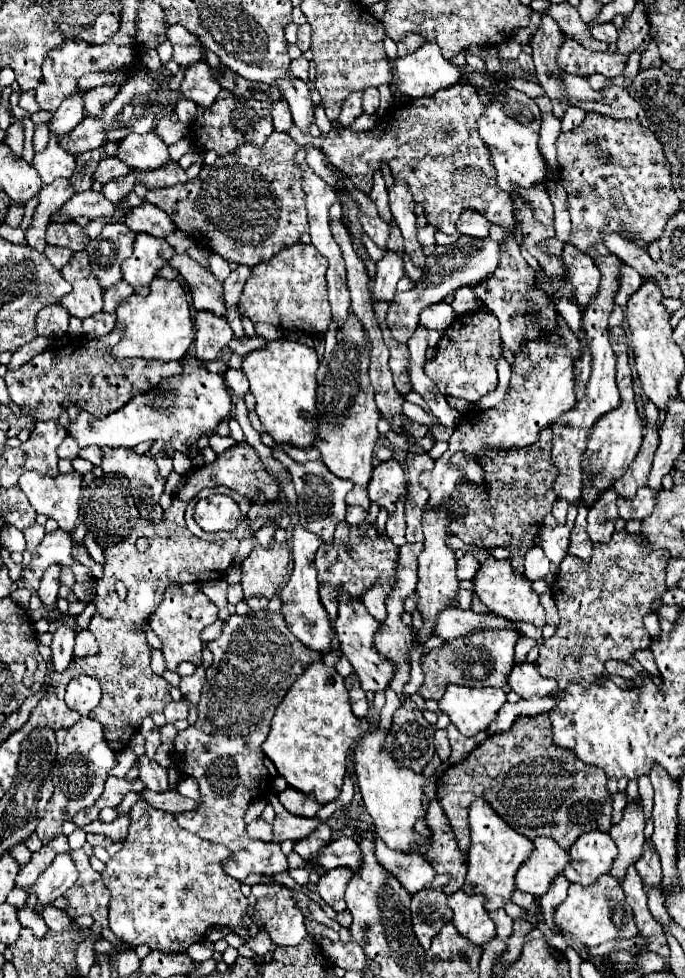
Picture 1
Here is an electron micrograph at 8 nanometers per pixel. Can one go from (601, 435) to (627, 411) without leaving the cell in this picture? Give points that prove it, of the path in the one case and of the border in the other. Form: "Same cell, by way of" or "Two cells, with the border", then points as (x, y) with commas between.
Same cell, by way of (609, 431)

